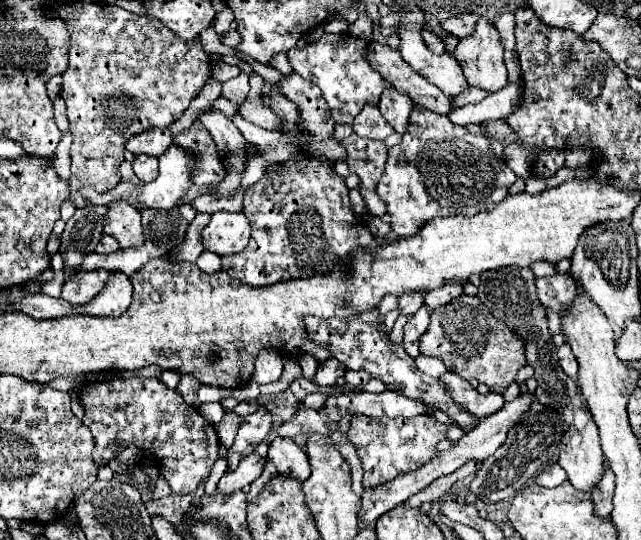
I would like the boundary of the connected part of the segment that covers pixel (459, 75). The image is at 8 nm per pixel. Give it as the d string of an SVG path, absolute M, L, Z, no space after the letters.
M411 2L407 8L403 8L405 10L405 16L403 16L403 20L401 20L401 30L399 30L399 36L401 36L401 48L399 48L399 52L401 52L401 56L403 56L403 60L413 68L413 70L417 70L423 78L427 78L431 84L435 84L437 88L441 88L447 96L459 96L459 94L463 94L467 88L469 88L469 84L467 84L467 80L465 80L465 74L463 74L463 70L461 70L461 66L459 66L459 62L453 58L453 56L449 56L449 54L441 54L441 56L437 56L437 54L431 54L427 48L425 48L425 42L421 40L421 20L423 20L423 12L415 6L415 2Z

